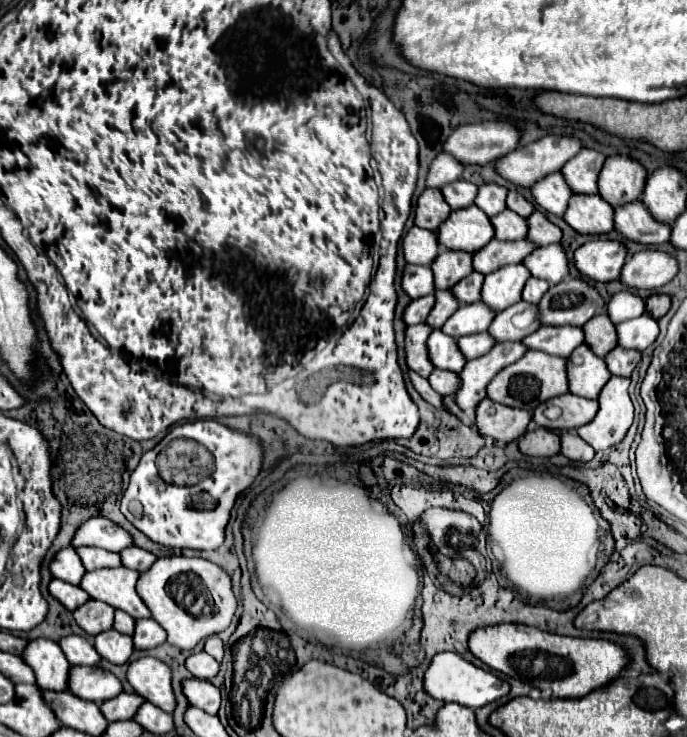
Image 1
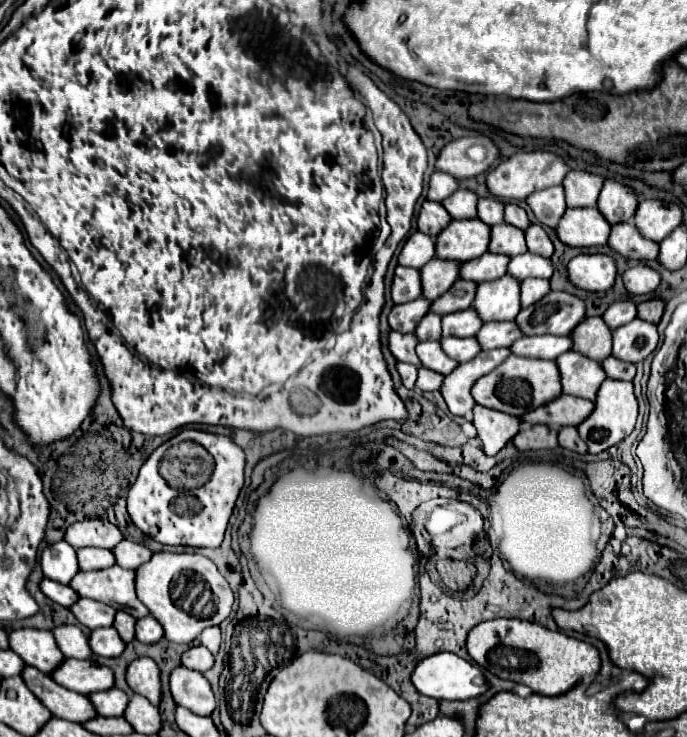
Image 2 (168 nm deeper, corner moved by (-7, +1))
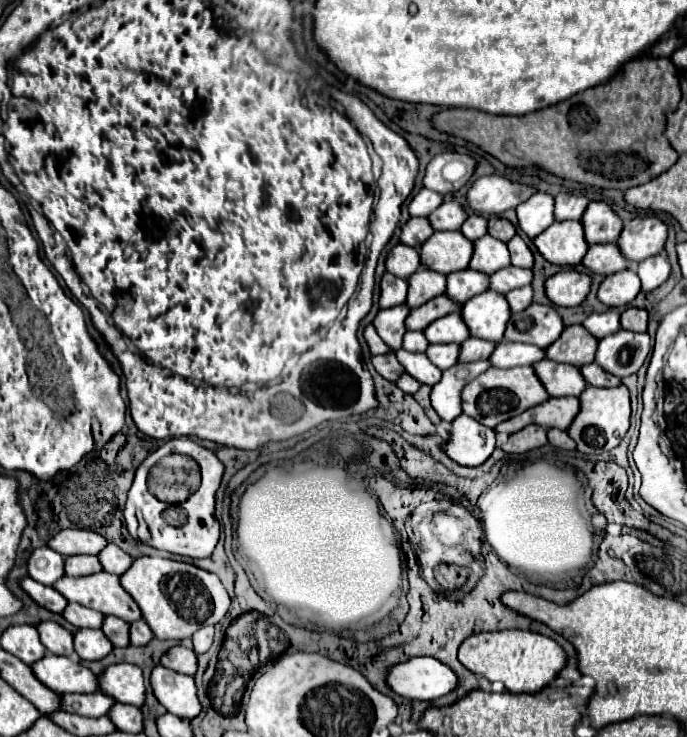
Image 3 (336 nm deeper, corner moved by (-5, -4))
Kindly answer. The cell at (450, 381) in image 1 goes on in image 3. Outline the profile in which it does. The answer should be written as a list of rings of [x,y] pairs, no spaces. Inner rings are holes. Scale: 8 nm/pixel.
[[[405,373],[403,377],[399,377],[397,387],[401,387],[401,391],[405,391],[405,393],[409,393],[409,395],[415,395],[415,393],[419,391],[421,383],[419,383],[419,381],[415,381],[409,373]]]

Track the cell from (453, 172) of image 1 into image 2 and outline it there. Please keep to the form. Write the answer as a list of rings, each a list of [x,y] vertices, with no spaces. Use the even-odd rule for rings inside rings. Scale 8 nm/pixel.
[[[435,172],[435,174],[431,176],[431,182],[429,182],[427,200],[441,202],[441,200],[445,200],[447,196],[451,196],[457,188],[459,188],[459,182],[453,180],[453,176],[447,176],[445,172]]]

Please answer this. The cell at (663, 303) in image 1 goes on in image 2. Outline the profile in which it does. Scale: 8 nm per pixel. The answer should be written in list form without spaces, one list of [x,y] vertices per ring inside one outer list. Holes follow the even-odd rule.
[[[651,298],[651,300],[637,304],[637,318],[651,322],[651,324],[659,324],[663,310],[665,310],[665,302],[659,298]]]

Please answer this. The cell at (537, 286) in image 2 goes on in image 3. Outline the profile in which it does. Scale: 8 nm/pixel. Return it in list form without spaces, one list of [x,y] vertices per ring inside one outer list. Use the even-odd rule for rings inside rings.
[[[527,285],[527,287],[519,287],[519,289],[513,289],[511,293],[505,295],[513,313],[519,313],[523,309],[527,309],[527,305],[533,303],[533,287]]]

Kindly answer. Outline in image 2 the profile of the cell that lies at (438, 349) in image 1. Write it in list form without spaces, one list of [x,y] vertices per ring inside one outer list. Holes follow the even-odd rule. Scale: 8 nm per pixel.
[[[431,340],[429,342],[419,342],[415,350],[417,350],[417,356],[419,356],[423,368],[429,368],[429,370],[439,372],[443,376],[447,376],[457,366],[455,360],[449,360],[445,356],[445,352],[441,352],[439,342],[431,342]]]

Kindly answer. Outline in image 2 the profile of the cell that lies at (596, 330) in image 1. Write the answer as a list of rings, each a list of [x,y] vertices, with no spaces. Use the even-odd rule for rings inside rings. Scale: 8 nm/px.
[[[585,318],[571,334],[571,350],[589,356],[595,362],[611,356],[611,328],[599,318]]]

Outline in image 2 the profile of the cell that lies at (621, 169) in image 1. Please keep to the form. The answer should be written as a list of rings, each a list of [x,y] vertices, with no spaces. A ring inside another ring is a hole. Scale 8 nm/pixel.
[[[605,180],[603,190],[597,198],[597,210],[605,216],[605,220],[609,224],[631,222],[631,218],[637,210],[637,204],[639,204],[639,200],[637,200],[635,192],[615,180]]]

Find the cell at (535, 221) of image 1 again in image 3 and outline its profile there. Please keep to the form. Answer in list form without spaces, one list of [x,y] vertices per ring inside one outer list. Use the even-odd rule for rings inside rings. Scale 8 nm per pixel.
[[[515,235],[509,243],[507,243],[509,251],[511,251],[511,265],[515,267],[533,267],[533,251],[529,249],[529,245],[523,241],[521,235]]]

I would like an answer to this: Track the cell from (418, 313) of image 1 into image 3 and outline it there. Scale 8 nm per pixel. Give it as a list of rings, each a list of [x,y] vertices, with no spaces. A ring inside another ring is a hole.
[[[397,305],[391,309],[381,309],[373,321],[379,337],[395,351],[401,347],[403,335],[407,331],[407,327],[403,325],[403,321],[407,319],[407,313],[411,313],[407,305]]]

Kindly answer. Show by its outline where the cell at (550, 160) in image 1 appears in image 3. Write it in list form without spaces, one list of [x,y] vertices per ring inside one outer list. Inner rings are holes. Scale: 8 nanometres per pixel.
[[[487,175],[477,179],[469,193],[469,207],[481,215],[499,215],[527,201],[537,189],[533,185],[511,181],[503,175]]]

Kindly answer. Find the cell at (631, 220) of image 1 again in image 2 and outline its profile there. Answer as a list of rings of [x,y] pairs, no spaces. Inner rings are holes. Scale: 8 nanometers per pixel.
[[[615,224],[607,238],[607,246],[625,258],[655,260],[659,244],[641,238],[633,224]]]

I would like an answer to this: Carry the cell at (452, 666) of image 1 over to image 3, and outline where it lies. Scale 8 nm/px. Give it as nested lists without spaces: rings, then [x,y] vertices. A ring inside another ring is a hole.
[[[413,657],[391,667],[387,683],[395,693],[413,701],[435,701],[457,689],[455,671],[435,657]]]

